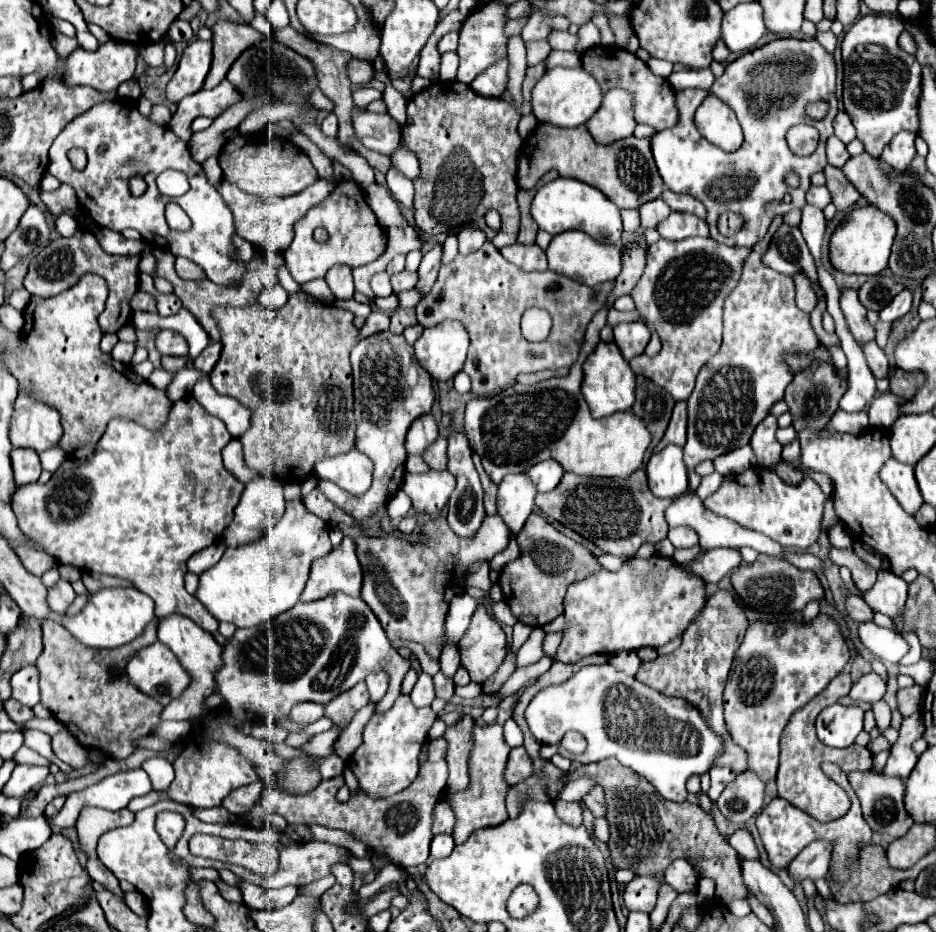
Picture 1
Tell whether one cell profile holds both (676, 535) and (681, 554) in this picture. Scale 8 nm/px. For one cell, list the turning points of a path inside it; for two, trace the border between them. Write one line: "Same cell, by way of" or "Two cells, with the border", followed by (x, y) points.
Two cells, with the border (675, 549), (690, 548), (699, 544)

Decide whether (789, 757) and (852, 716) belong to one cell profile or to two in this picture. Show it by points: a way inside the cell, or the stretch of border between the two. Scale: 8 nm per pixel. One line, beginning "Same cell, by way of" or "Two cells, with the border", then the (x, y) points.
Two cells, with the border (838, 702), (830, 705), (818, 715), (816, 719), (818, 739), (824, 745), (835, 748), (846, 748), (855, 744)

